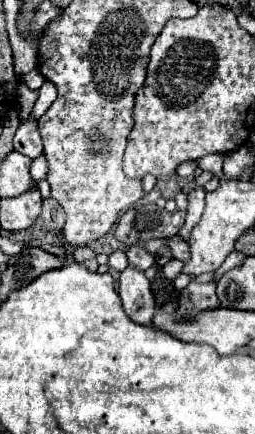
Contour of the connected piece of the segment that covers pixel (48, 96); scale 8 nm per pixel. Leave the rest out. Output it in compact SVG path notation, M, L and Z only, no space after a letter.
M47 80L43 82L43 86L41 86L41 90L39 90L39 100L35 102L35 106L33 106L33 114L39 118L39 116L43 116L43 112L51 106L51 102L55 100L55 88L53 88L53 84L49 84Z

